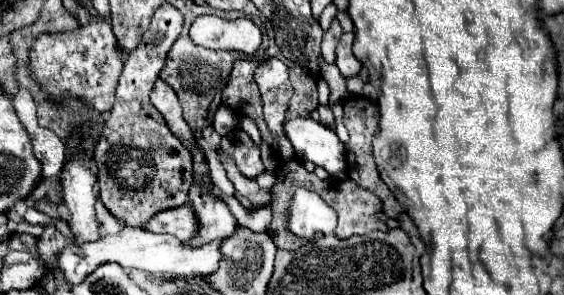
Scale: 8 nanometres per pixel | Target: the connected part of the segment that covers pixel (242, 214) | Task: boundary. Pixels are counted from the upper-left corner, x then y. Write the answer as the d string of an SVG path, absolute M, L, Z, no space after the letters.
M213 187L211 195L225 201L225 205L229 207L229 211L233 213L233 217L237 219L239 225L243 225L255 233L263 233L269 229L269 223L271 223L271 209L269 207L257 207L255 211L249 213L247 209L243 209L243 205L235 197L225 195L219 187Z

